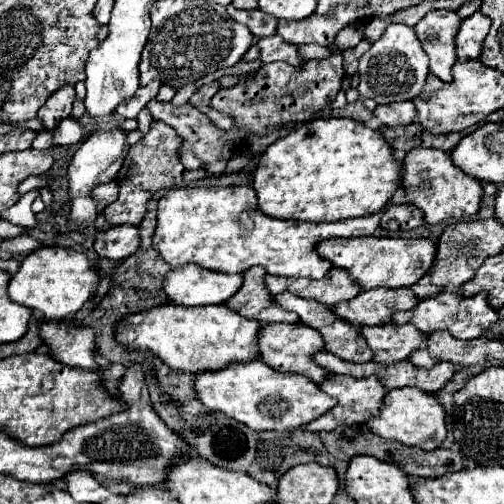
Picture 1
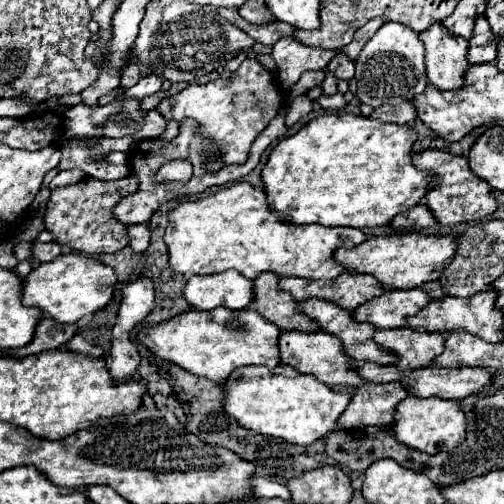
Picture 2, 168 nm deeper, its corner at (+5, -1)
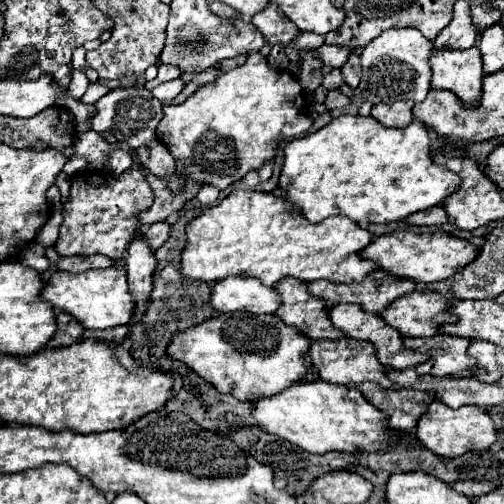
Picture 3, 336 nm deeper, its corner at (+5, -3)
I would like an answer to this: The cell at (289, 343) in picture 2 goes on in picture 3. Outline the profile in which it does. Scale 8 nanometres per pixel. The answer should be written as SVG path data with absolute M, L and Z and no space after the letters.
M340 338L340 340L316 340L310 348L314 370L320 374L322 380L334 384L360 384L360 382L376 382L382 388L396 388L394 382L386 376L386 368L380 364L376 356L376 348L370 342Z

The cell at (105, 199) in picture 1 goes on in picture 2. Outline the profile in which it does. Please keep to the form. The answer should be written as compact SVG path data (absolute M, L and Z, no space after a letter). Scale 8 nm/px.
M132 174L114 182L104 182L104 180L86 176L78 184L58 188L52 192L48 206L46 206L46 214L44 214L46 230L54 234L56 242L68 244L72 250L84 252L88 256L116 252L116 250L122 250L126 244L134 252L142 254L150 244L148 226L146 224L128 226L128 236L126 236L126 226L112 218L112 208L116 206L116 202L134 190L136 190L136 178Z

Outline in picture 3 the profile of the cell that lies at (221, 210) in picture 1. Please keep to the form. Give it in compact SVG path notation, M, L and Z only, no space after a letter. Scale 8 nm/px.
M234 190L232 194L228 194L218 206L212 206L210 210L206 210L202 216L198 216L196 220L192 220L188 226L186 226L186 236L188 236L188 244L182 252L182 274L188 276L188 278L194 278L194 280L202 280L202 282L218 282L218 280L224 280L228 276L252 276L252 278L260 278L266 286L274 286L278 284L282 278L286 276L292 276L292 278L298 278L298 280L304 280L304 282L314 282L314 280L332 280L332 282L362 282L370 272L374 272L378 266L372 262L372 260L364 260L360 256L360 252L372 242L372 234L364 228L360 228L358 224L350 222L346 216L330 216L326 218L324 222L320 224L310 224L286 198L278 198L274 196L272 192L258 192L258 190Z

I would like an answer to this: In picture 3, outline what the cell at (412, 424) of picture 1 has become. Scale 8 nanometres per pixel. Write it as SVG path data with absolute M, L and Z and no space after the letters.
M434 400L416 426L416 438L434 454L444 458L456 458L470 450L488 450L496 442L496 428L488 410L484 408L462 406L454 410L450 406L444 406L440 400Z

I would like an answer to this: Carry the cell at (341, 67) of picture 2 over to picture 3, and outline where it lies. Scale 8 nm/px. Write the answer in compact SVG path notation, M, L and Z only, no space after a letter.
M332 70L332 72L328 72L328 74L324 76L324 80L322 80L322 86L324 86L326 90L340 88L342 84L344 84L344 80L342 80L342 74L340 74L340 70Z

